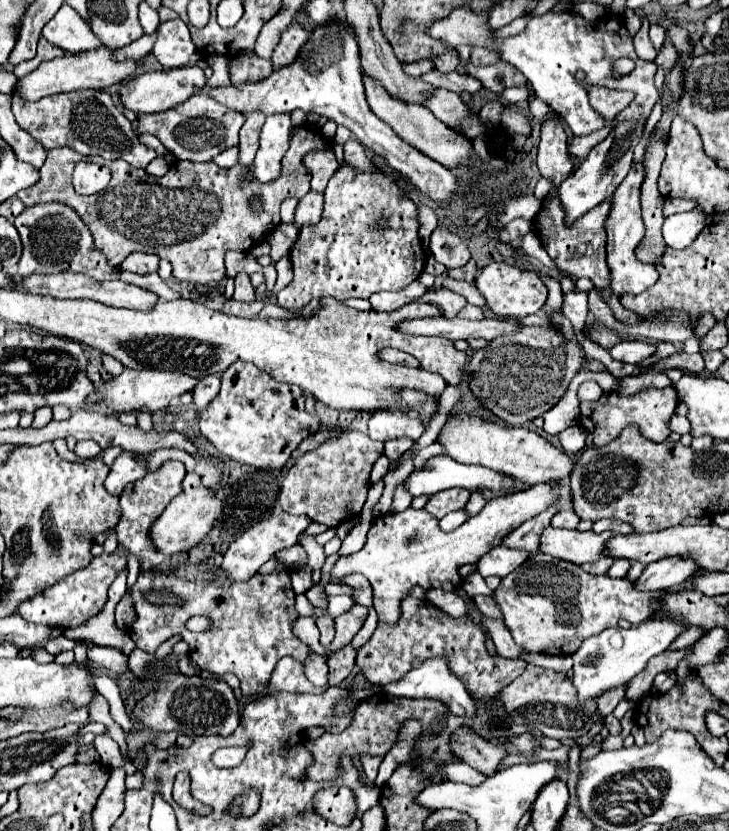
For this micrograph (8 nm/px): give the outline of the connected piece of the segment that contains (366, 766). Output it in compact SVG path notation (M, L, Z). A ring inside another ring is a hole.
M363 755L361 757L361 767L363 767L363 773L365 773L369 785L373 785L373 781L377 779L377 769L379 769L381 761L383 761L382 756L369 757L369 755Z

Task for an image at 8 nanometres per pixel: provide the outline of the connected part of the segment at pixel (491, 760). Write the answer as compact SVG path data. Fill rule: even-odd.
M467 725L457 727L455 735L451 735L451 751L461 761L485 775L493 775L497 771L499 761L507 755L507 751L499 743L495 745L491 741L485 741Z

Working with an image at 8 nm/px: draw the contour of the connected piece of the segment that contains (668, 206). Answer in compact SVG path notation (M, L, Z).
M667 199L665 201L665 207L663 207L663 213L665 215L673 215L673 213L689 211L693 207L695 207L695 203L693 201L687 201L687 199Z

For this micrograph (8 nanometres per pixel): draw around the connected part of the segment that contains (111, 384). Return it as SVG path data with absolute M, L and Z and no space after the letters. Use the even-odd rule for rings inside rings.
M125 369L119 377L107 381L103 387L99 387L89 397L89 401L95 401L95 403L105 401L107 407L115 413L143 411L145 407L149 411L157 411L157 409L165 409L173 397L191 391L195 387L195 383L197 383L197 379L183 373L183 371L135 371L135 369Z

